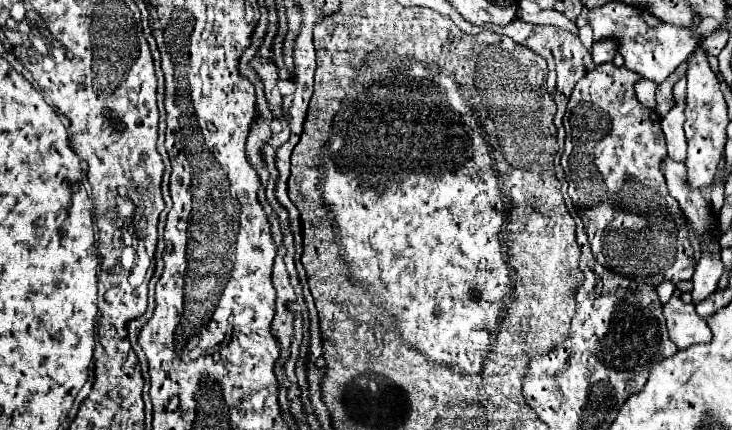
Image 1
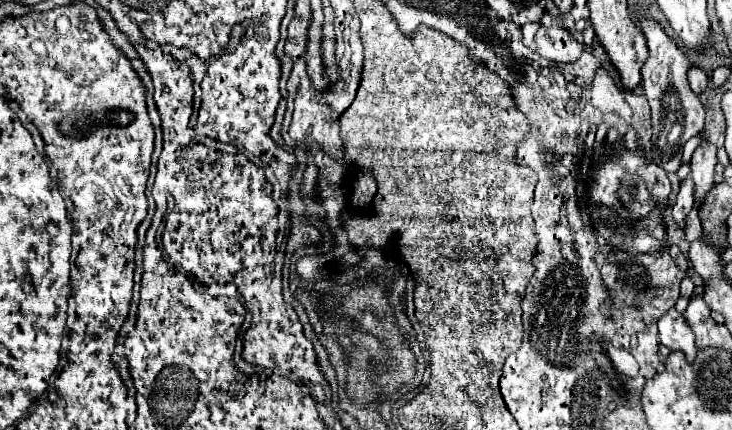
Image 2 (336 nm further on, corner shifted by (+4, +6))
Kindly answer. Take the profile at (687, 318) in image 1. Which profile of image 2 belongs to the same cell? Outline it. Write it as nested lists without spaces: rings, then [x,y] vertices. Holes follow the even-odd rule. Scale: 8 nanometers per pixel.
[[[671,309],[667,315],[663,315],[657,325],[661,345],[665,345],[669,351],[683,351],[687,361],[695,361],[695,333],[691,333],[691,327],[687,327],[677,309]]]

